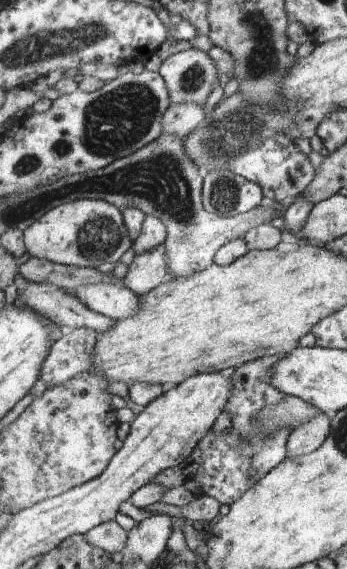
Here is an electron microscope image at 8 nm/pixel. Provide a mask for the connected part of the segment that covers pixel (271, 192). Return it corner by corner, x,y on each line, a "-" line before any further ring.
287,135
271,137
261,147
253,147
237,157
231,157
229,170
262,186
265,197
275,202
294,200
313,183
317,172
310,156
305,155

